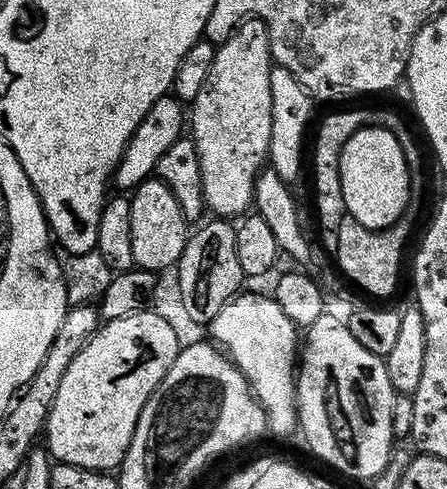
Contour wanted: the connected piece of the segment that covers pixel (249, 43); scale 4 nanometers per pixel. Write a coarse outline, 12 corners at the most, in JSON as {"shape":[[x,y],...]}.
{"shape":[[244,20],[189,105],[204,202],[251,207],[270,154],[270,35]]}

